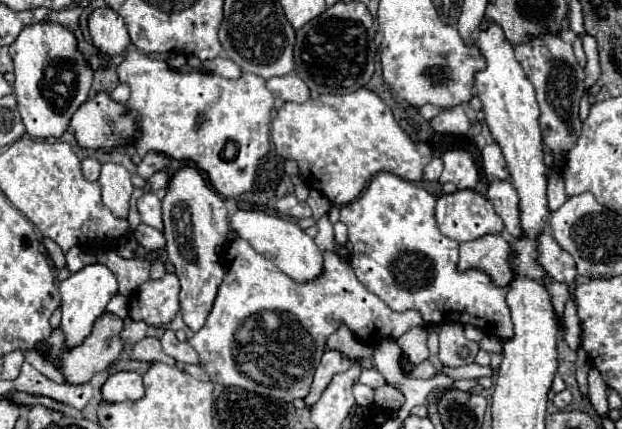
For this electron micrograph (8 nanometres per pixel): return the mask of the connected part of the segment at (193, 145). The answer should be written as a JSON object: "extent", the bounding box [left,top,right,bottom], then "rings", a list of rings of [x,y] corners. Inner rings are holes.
{"extent":[117,50,273,198],"rings":[[[129,50],[125,54],[125,60],[117,66],[117,74],[121,82],[131,86],[131,98],[127,100],[127,108],[139,112],[139,120],[143,124],[143,136],[139,136],[135,148],[131,148],[131,160],[135,164],[139,164],[143,154],[147,154],[149,150],[157,150],[169,154],[171,158],[189,158],[191,162],[195,162],[195,166],[207,174],[211,186],[221,196],[229,198],[251,190],[259,158],[263,158],[271,148],[269,128],[271,128],[273,94],[267,90],[265,80],[261,76],[243,72],[237,80],[229,80],[217,74],[197,70],[184,74],[171,70],[163,60],[153,60],[135,50]],[[227,142],[237,142],[237,156],[229,162],[221,160],[219,156]]]}

